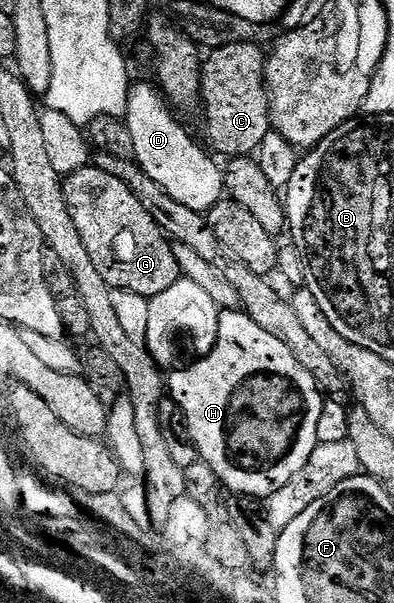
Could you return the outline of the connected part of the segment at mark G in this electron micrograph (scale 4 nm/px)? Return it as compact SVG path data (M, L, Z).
M85 167L67 174L62 188L74 227L78 227L78 235L82 235L86 251L90 251L90 260L113 290L125 289L151 299L181 280L173 242L122 179L114 179L114 175L106 175L106 171L95 167Z

